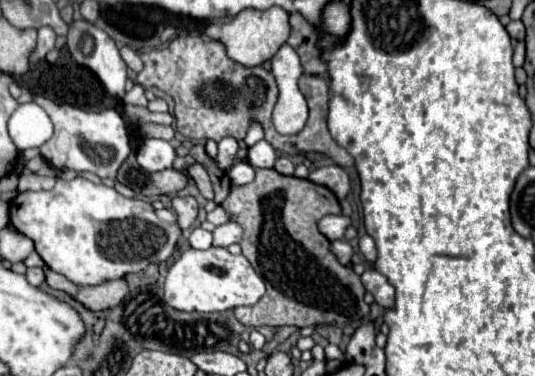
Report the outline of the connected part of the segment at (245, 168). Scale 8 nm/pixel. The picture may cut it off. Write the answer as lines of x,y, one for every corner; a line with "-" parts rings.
237,162
231,170
229,170
229,178
235,186
241,186
241,184
249,184
253,182
255,178
255,170
249,162

